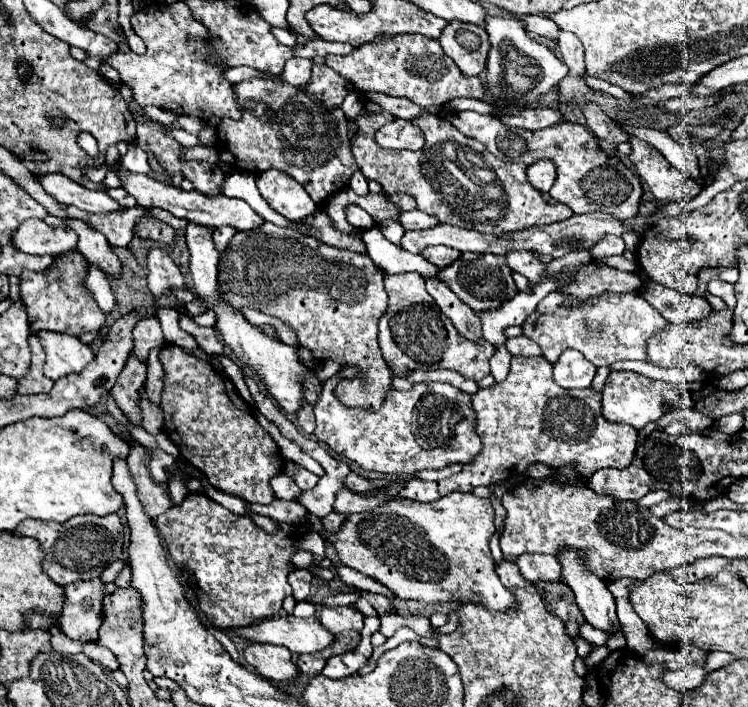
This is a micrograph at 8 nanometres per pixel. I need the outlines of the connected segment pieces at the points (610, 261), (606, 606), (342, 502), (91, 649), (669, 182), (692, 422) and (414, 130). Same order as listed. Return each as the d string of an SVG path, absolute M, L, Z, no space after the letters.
M608 256L608 258L602 258L600 262L606 264L606 266L610 266L610 268L624 270L624 272L634 272L634 268L638 268L636 262L630 262L630 260L626 260L624 256Z
M562 552L558 560L564 568L566 584L570 584L570 590L576 596L576 604L588 624L608 634L616 634L618 630L622 630L616 616L614 596L608 592L606 584L592 572L586 572L586 568L578 564L578 556L574 556L574 552Z
M342 490L342 492L338 492L338 496L336 496L334 510L346 512L346 514L354 514L354 512L370 510L370 508L374 508L374 506L386 502L386 500L390 500L390 496L384 494L384 492L378 492L378 494L372 496L372 498L366 498L366 496L362 496L362 494L352 492L352 490Z
M96 642L88 644L88 646L84 648L84 654L92 656L92 660L94 660L94 662L102 664L102 666L104 666L104 668L108 668L110 672L112 672L112 670L120 670L116 656L114 656L114 654L112 654L108 648L104 648L104 646L96 644Z
M630 138L632 154L630 162L634 164L638 176L646 182L654 198L662 204L678 202L678 200L690 200L698 194L698 186L684 176L678 168L670 166L662 154L658 154L650 144Z
M689 408L688 410L684 410L684 412L672 412L672 416L662 416L662 420L658 420L658 428L662 430L664 426L668 426L673 421L686 419L687 427L694 431L701 431L709 427L713 421L695 408Z
M394 118L392 124L384 124L376 132L376 142L382 144L382 148L418 150L418 148L424 148L424 134L412 122L402 120L402 118Z

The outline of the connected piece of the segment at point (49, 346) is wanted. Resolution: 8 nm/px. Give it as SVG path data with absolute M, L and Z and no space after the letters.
M40 330L38 338L46 352L44 376L50 380L58 380L66 374L78 374L94 360L92 348L80 340L74 340L74 336Z

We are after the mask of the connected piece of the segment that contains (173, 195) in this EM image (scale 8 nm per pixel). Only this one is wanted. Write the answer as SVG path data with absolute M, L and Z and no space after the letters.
M120 174L120 180L124 182L124 188L138 200L138 206L142 208L162 208L168 210L170 214L174 214L176 218L184 218L188 222L194 224L204 224L204 226L234 226L236 230L250 230L250 228L258 228L258 224L262 224L264 220L240 198L228 198L228 196L204 196L196 190L186 192L182 188L172 186L170 182L158 182L146 174Z

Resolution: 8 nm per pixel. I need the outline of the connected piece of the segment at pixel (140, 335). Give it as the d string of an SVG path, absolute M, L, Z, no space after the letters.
M150 316L150 318L136 324L132 352L138 352L138 356L142 356L142 360L146 360L148 352L156 346L162 346L164 342L166 340L164 340L162 330L160 330L160 320L156 316Z

